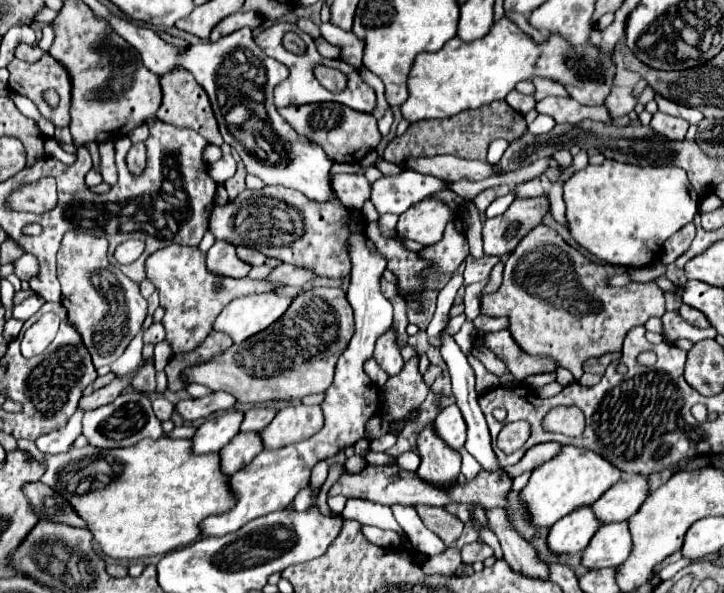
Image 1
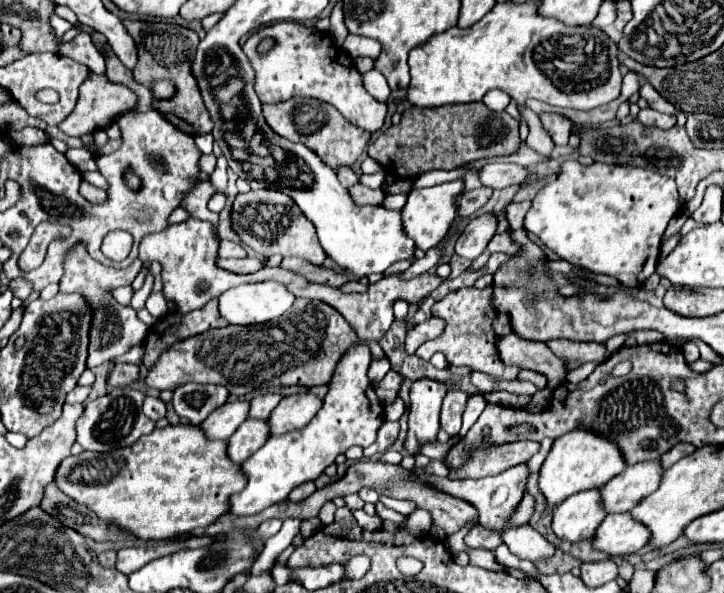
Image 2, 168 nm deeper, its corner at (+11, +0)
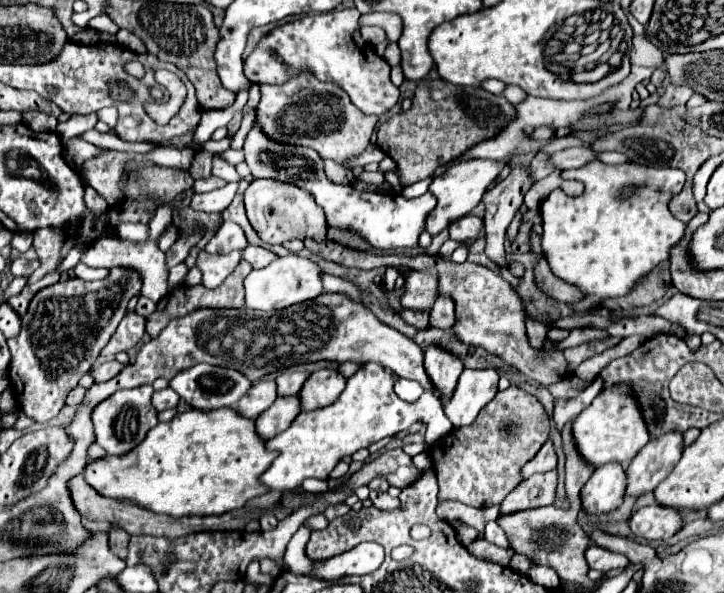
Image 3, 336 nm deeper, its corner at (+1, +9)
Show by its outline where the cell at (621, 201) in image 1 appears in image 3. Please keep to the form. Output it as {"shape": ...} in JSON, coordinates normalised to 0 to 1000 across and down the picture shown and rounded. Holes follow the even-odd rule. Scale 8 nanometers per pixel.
{"shape":[[[820,270],[796,287],[776,287],[776,300],[801,304],[807,310],[807,324],[790,334],[779,320],[768,317],[746,344],[746,364],[751,381],[749,418],[754,425],[754,438],[762,459],[787,479],[796,479],[809,496],[809,503],[796,513],[796,519],[815,523],[818,516],[826,516],[831,503],[867,496],[878,472],[884,472],[903,449],[925,435],[923,425],[942,401],[948,378],[931,368],[923,344],[942,320],[948,297],[936,283],[898,283],[878,273],[843,280],[829,270]],[[862,314],[876,314],[876,320],[862,331]]]}

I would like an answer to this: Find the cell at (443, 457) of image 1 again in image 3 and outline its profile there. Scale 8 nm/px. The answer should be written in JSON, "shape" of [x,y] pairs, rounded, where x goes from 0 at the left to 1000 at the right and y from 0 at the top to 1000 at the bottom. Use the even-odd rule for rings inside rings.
{"shape":[[[594,583],[586,597],[586,621],[597,644],[597,654],[610,668],[610,678],[616,678],[633,648],[635,627],[641,624],[638,607],[627,604],[610,587]]]}

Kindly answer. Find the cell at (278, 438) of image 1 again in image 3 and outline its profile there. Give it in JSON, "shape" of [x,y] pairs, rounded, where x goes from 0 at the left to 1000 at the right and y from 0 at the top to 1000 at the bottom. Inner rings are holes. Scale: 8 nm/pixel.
{"shape":[[[439,624],[434,627],[417,651],[412,671],[414,671],[414,691],[439,691],[448,688],[472,664],[478,651],[478,641],[464,624]]]}

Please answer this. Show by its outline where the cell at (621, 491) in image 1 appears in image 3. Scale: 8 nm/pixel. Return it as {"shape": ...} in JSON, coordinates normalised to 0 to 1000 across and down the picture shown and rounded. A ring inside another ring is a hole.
{"shape":[[[914,732],[898,742],[865,786],[865,836],[901,830],[931,793],[942,769],[942,732]]]}

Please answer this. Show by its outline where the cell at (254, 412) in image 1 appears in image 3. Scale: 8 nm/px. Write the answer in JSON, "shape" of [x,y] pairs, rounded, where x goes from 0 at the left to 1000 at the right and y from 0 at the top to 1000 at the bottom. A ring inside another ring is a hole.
{"shape":[[[401,627],[401,631],[384,634],[381,637],[384,668],[409,668],[423,637],[425,637],[425,631],[420,631],[420,627]]]}

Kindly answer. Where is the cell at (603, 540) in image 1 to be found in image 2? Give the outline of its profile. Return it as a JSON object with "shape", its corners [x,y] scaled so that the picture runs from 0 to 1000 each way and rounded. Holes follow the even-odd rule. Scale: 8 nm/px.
{"shape":[[[843,865],[820,902],[820,926],[840,936],[881,933],[895,919],[898,906],[898,892],[878,879],[870,865]]]}

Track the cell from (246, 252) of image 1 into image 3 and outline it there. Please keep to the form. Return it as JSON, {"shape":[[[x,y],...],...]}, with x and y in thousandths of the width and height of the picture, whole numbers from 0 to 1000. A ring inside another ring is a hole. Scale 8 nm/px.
{"shape":[[[309,374],[307,384],[293,398],[285,422],[298,428],[318,428],[320,422],[337,422],[343,415],[343,405],[337,398],[337,388],[323,374]]]}

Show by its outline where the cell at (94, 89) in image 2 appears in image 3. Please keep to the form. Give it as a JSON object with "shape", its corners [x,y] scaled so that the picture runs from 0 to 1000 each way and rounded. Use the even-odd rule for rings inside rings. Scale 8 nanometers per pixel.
{"shape":[[[119,192],[119,196],[99,196],[97,202],[91,202],[88,209],[83,209],[80,216],[77,216],[77,226],[83,229],[83,233],[105,233],[105,229],[110,229],[113,223],[119,223],[119,219],[127,219],[130,216],[130,209],[135,206],[135,196],[133,192]]]}

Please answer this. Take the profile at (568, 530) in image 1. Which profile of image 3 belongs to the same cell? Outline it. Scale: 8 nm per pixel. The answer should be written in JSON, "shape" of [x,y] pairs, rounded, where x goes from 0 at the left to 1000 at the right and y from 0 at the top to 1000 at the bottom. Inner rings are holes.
{"shape":[[[859,782],[829,786],[804,823],[804,860],[818,870],[851,860],[862,843],[865,799]]]}

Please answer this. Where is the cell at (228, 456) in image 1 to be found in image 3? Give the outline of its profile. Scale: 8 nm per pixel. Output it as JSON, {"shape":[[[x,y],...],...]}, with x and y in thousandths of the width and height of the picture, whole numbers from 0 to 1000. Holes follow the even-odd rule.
{"shape":[[[395,668],[381,671],[381,678],[356,702],[354,708],[354,728],[362,742],[378,739],[381,732],[392,728],[403,708],[414,698],[414,678],[412,668]]]}

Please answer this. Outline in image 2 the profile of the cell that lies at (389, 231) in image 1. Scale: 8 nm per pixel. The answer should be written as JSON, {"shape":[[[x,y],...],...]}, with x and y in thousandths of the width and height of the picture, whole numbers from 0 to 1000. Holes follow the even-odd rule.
{"shape":[[[537,327],[533,329],[529,349],[535,352],[554,354],[562,339],[562,329],[559,327]]]}

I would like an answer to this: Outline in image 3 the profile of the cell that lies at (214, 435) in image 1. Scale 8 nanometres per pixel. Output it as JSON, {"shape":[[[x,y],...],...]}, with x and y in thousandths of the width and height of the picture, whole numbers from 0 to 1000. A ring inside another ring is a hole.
{"shape":[[[351,644],[345,658],[331,671],[326,695],[334,705],[356,705],[367,688],[376,685],[376,678],[384,671],[381,648],[378,644]]]}

